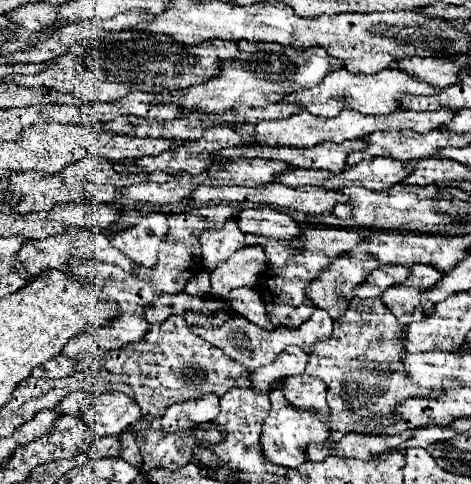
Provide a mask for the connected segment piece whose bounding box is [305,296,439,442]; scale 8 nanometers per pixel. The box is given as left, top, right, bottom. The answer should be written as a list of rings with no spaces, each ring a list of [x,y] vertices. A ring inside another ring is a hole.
[[[380,296],[373,299],[356,297],[343,312],[343,316],[335,322],[333,334],[313,344],[305,374],[323,380],[331,394],[327,404],[335,420],[335,428],[331,428],[329,440],[335,442],[343,438],[343,434],[353,430],[349,426],[359,418],[383,416],[385,420],[391,420],[395,404],[407,396],[439,394],[439,390],[419,388],[417,384],[411,384],[407,376],[403,376],[403,366],[399,364],[399,358],[405,352],[399,344],[399,332],[403,332],[403,328],[405,326],[395,320],[391,310],[383,306]]]

